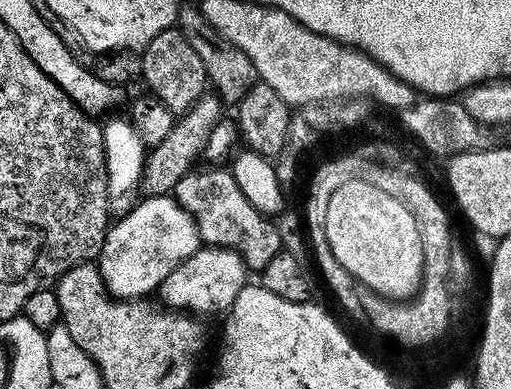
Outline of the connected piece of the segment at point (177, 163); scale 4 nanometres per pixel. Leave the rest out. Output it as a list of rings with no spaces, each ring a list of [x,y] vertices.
[[[204,94],[189,111],[176,119],[169,135],[146,153],[143,179],[139,182],[139,192],[144,197],[170,196],[174,193],[177,182],[181,182],[181,178],[185,178],[185,174],[192,172],[200,163],[198,160],[203,156],[203,148],[207,144],[209,134],[215,129],[216,124],[224,119],[223,108],[224,101],[220,100],[218,95]]]

